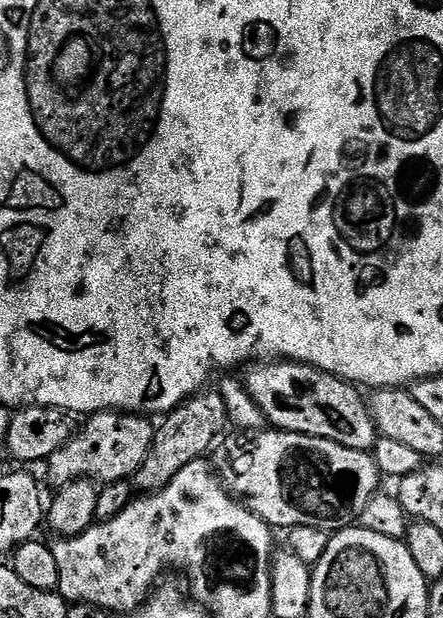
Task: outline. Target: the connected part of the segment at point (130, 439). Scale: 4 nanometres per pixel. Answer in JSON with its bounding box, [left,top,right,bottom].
[48,411,156,487]

